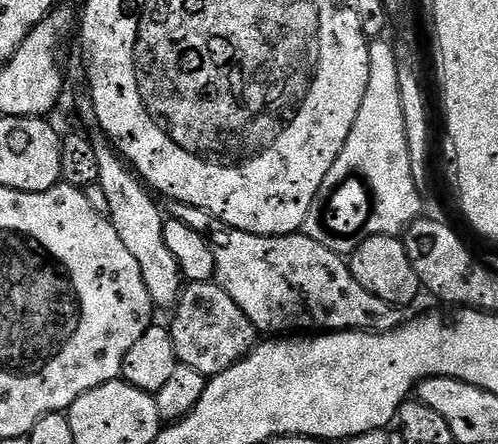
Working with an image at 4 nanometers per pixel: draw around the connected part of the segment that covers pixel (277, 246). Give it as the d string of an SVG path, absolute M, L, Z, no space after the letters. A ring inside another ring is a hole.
M178 201L172 202L168 207L170 209L167 209L167 213L172 220L187 223L191 231L199 231L199 235L205 237L215 259L215 284L227 291L231 299L235 299L239 311L243 311L243 315L251 319L258 334L293 335L301 331L297 329L313 329L309 331L320 331L322 334L344 333L347 329L359 329L363 333L386 333L403 324L402 310L398 306L371 295L371 291L367 291L359 283L359 279L355 279L348 260L342 254L323 247L323 243L315 243L315 239L305 236L304 232L288 233L282 237L264 237L239 231L199 207Z

